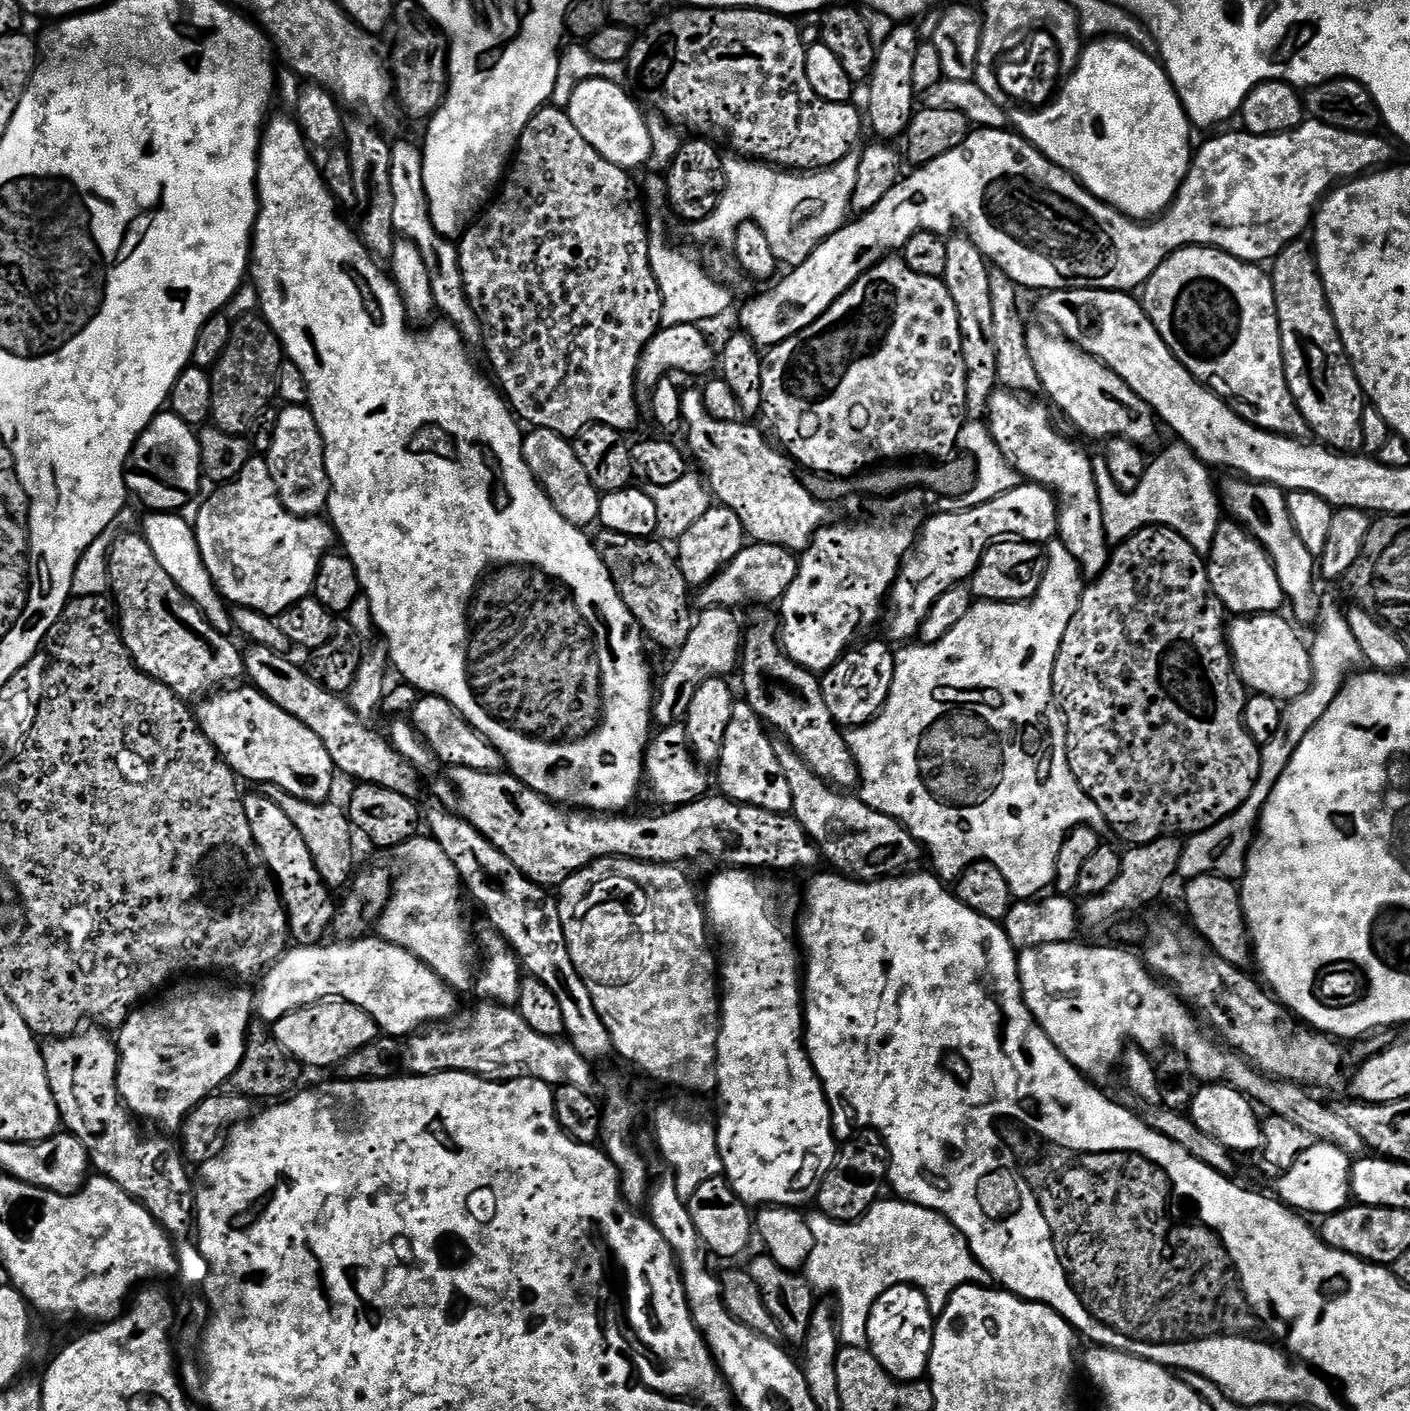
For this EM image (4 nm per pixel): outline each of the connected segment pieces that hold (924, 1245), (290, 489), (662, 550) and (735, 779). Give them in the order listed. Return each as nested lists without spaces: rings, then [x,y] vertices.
[[[878,1199],[860,1220],[852,1223],[834,1221],[819,1210],[812,1210],[806,1216],[810,1231],[814,1234],[814,1248],[802,1267],[802,1272],[817,1293],[834,1297],[838,1309],[838,1339],[841,1345],[849,1348],[863,1348],[867,1345],[870,1310],[874,1302],[878,1302],[878,1298],[882,1298],[882,1294],[894,1286],[913,1284],[920,1288],[930,1302],[933,1317],[938,1317],[954,1290],[964,1284],[988,1286],[993,1283],[992,1275],[981,1266],[970,1250],[967,1238],[945,1218],[944,1213],[918,1206],[911,1200],[891,1199]]]
[[[289,404],[276,412],[276,424],[272,428],[272,441],[266,453],[270,478],[280,495],[282,506],[295,516],[320,516],[327,509],[330,498],[330,478],[326,474],[324,461],[324,439],[318,430],[311,407],[302,404]]]
[[[607,530],[597,533],[594,543],[598,554],[602,562],[606,562],[606,570],[610,570],[610,578],[614,578],[614,586],[618,594],[622,594],[622,602],[626,602],[630,614],[634,614],[647,639],[669,652],[679,651],[686,638],[690,638],[694,619],[690,586],[682,574],[679,559],[668,553],[667,543],[656,538],[627,536]]]
[[[746,702],[734,706],[730,726],[726,726],[726,742],[722,742],[719,768],[719,791],[728,799],[758,806],[762,810],[791,813],[790,785],[786,782],[786,774],[782,774],[778,754],[774,754],[773,737],[760,715]]]

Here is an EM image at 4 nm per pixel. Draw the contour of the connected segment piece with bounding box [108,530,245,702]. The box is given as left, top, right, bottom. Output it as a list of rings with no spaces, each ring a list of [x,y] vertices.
[[[128,530],[113,539],[108,555],[108,587],[118,613],[120,636],[124,639],[124,645],[132,660],[145,674],[165,684],[181,700],[192,702],[197,698],[207,697],[239,681],[236,679],[245,675],[244,652],[236,649],[229,637],[223,636],[210,626],[202,610],[174,584],[158,559],[154,558],[147,538],[139,531]]]

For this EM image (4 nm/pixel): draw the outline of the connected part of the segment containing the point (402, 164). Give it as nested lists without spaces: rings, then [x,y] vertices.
[[[397,142],[392,144],[390,154],[390,187],[394,194],[394,226],[403,239],[414,242],[426,261],[426,271],[430,274],[430,286],[434,286],[434,302],[439,315],[447,323],[464,335],[469,345],[479,345],[482,340],[480,320],[464,289],[464,279],[460,269],[460,254],[457,245],[434,230],[430,218],[430,206],[426,198],[424,181],[424,154],[419,143]]]

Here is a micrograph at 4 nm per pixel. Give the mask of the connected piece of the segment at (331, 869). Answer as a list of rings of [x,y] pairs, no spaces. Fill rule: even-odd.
[[[273,784],[259,785],[258,792],[259,795],[270,798],[270,802],[278,805],[286,814],[286,818],[290,818],[290,822],[294,822],[294,826],[298,826],[298,834],[302,834],[302,838],[306,838],[306,846],[318,866],[318,874],[322,874],[324,883],[328,885],[329,889],[337,890],[336,888],[340,887],[343,889],[354,875],[351,844],[354,829],[347,811],[341,805],[339,808],[338,805],[332,804],[333,802],[311,804],[305,800],[299,800],[294,798],[294,794]]]

